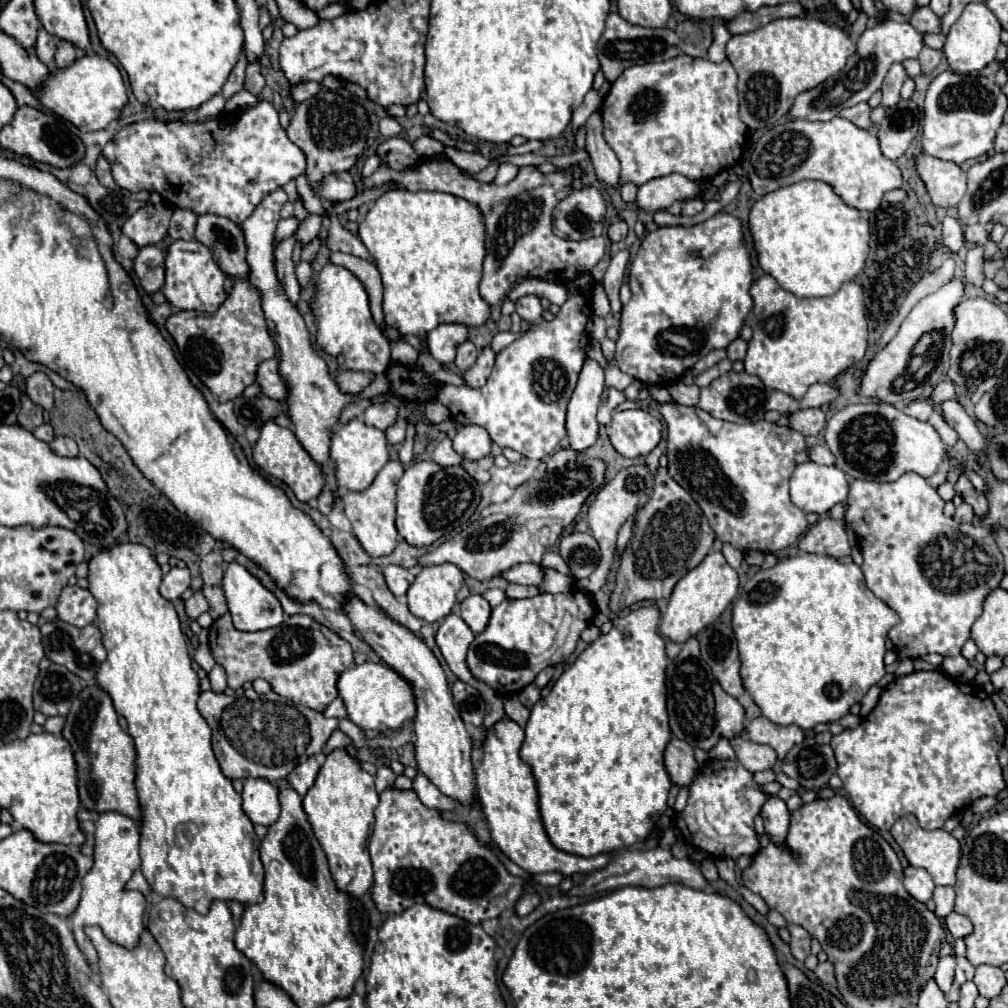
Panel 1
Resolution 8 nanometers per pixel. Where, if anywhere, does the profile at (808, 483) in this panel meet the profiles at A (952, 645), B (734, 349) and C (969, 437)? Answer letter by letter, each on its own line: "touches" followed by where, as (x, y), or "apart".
A: touches (848, 490)
B: apart
C: apart

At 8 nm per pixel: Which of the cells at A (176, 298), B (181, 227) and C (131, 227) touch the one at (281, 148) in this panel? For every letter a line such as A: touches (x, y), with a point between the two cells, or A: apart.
A: apart
B: touches (187, 209)
C: touches (168, 205)

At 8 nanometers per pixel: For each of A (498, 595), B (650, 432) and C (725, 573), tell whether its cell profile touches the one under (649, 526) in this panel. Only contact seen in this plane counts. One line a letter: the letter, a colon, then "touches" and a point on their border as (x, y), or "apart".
A: apart
B: touches (653, 449)
C: touches (686, 573)

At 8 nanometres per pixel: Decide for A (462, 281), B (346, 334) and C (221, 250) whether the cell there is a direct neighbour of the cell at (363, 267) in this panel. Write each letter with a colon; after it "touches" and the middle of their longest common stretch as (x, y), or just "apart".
A: touches (382, 292)
B: touches (364, 287)
C: apart

